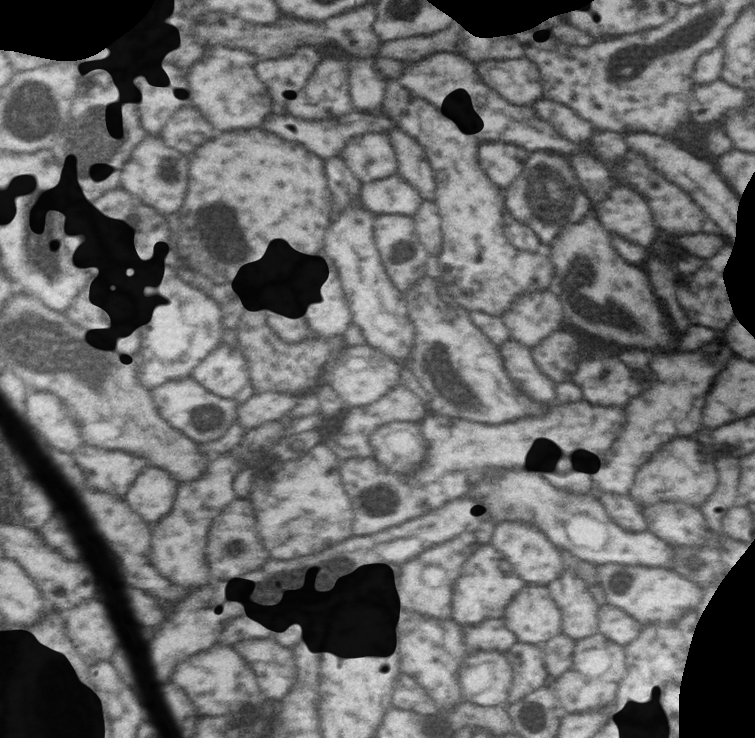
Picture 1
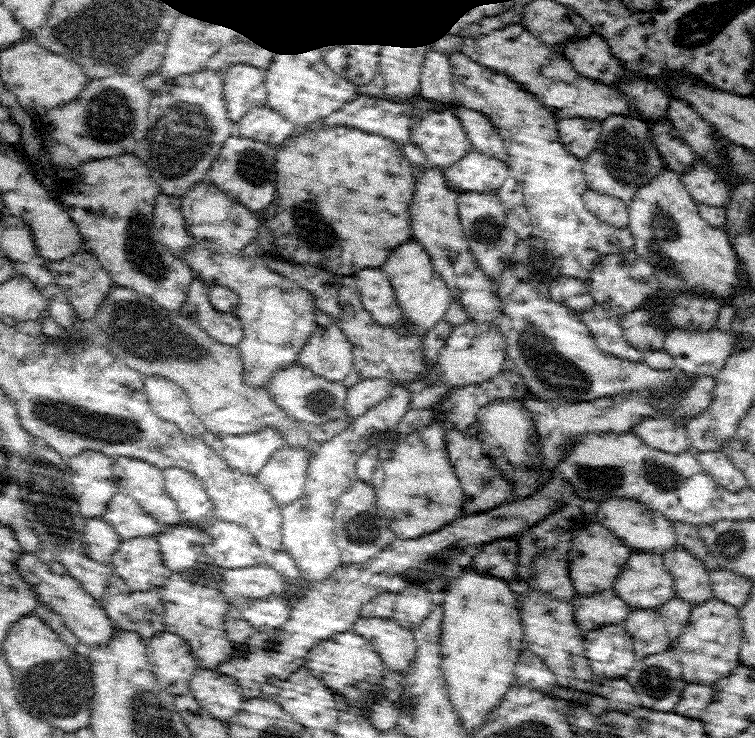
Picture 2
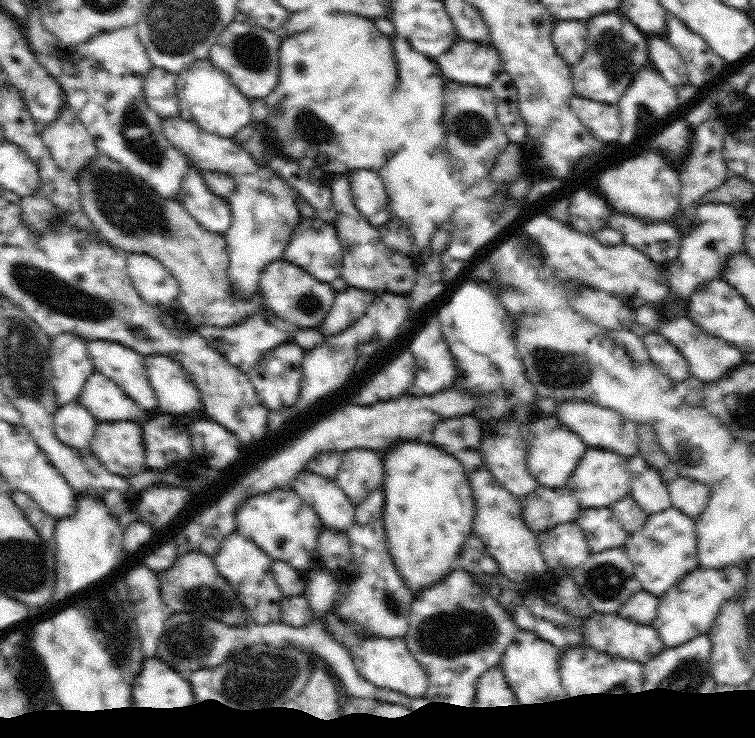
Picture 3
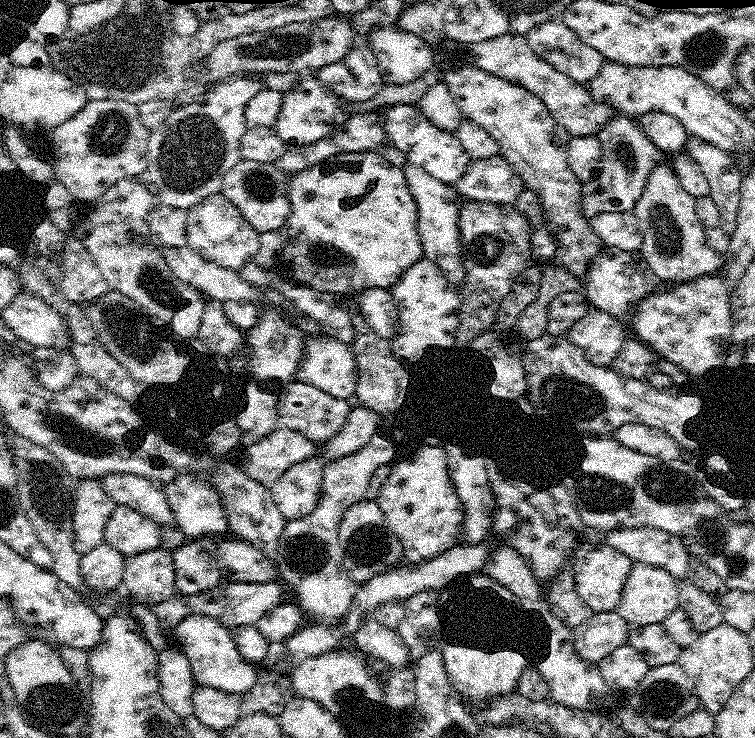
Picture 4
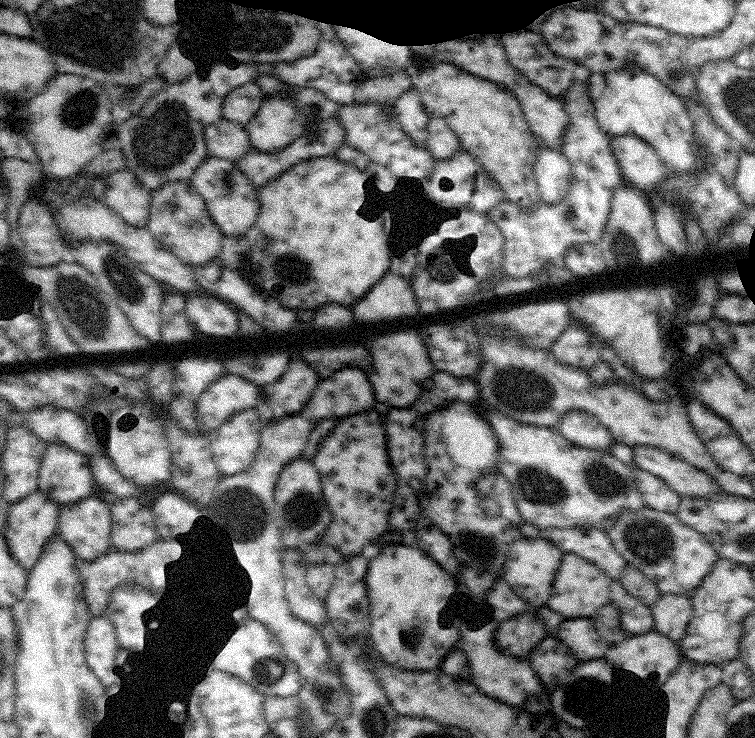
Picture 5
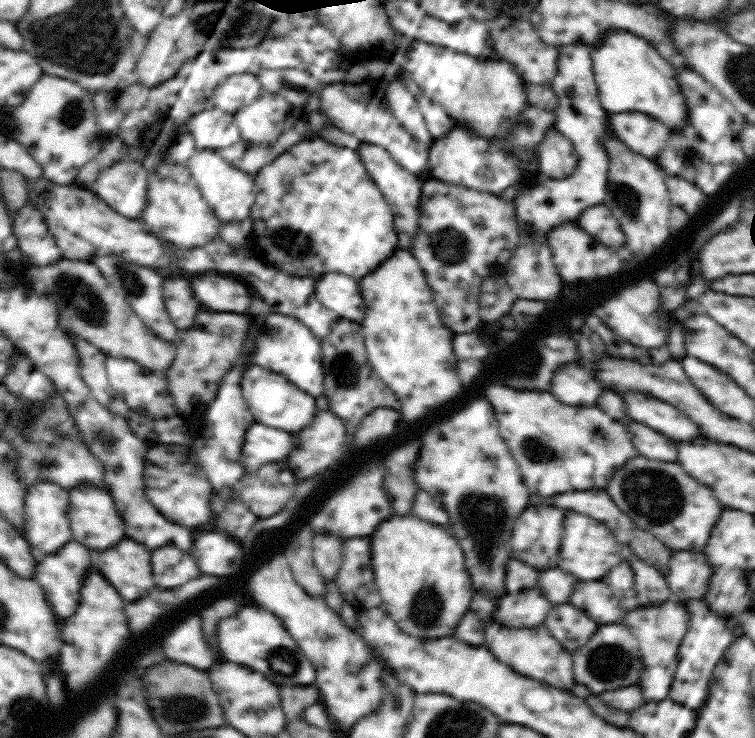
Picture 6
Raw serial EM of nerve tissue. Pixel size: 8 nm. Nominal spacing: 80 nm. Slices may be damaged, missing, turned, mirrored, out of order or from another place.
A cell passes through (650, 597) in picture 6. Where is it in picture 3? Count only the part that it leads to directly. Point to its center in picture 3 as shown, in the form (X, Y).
(647, 488)

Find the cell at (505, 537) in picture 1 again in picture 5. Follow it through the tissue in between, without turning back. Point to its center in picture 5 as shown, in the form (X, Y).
(591, 543)

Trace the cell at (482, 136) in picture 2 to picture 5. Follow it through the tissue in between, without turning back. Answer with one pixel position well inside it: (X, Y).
(443, 143)

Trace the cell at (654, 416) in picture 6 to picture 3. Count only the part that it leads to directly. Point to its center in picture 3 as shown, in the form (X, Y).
(709, 359)

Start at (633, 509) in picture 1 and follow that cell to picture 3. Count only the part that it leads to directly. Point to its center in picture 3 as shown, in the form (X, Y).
(661, 352)

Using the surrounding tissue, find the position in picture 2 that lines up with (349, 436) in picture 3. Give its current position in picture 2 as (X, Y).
(402, 572)

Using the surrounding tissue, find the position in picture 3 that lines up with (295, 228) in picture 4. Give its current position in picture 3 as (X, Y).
(284, 100)

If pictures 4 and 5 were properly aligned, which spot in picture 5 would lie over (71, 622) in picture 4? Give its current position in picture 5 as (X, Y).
(4, 573)

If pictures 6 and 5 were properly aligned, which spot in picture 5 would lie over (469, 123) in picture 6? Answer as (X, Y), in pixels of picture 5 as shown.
(469, 140)

